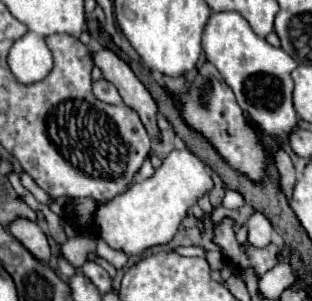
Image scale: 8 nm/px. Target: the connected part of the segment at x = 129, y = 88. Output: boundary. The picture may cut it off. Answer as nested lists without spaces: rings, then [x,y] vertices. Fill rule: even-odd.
[[[106,48],[92,52],[90,56],[94,64],[102,70],[104,80],[112,82],[118,88],[124,104],[138,112],[148,134],[156,136],[160,132],[156,126],[156,110],[158,110],[156,102],[152,100],[150,92],[144,88],[144,84],[134,76],[130,66],[124,60],[120,60],[112,50],[106,50]]]

